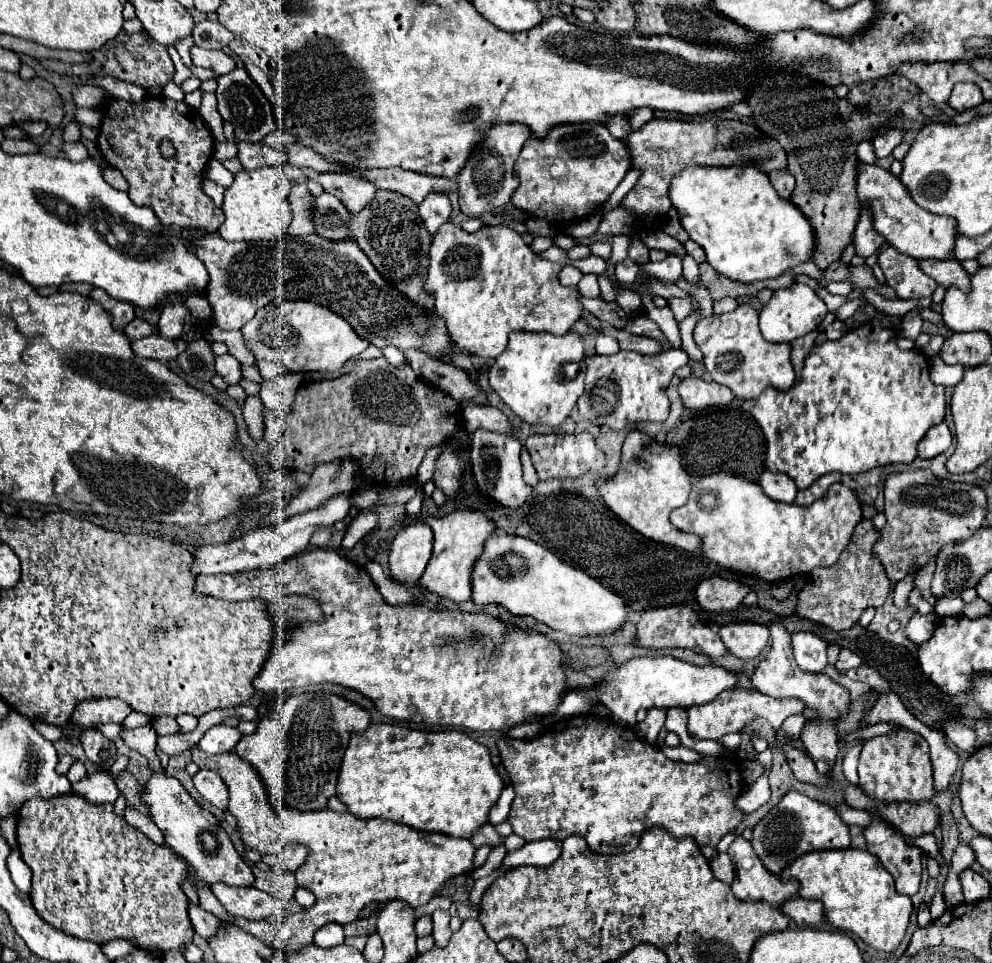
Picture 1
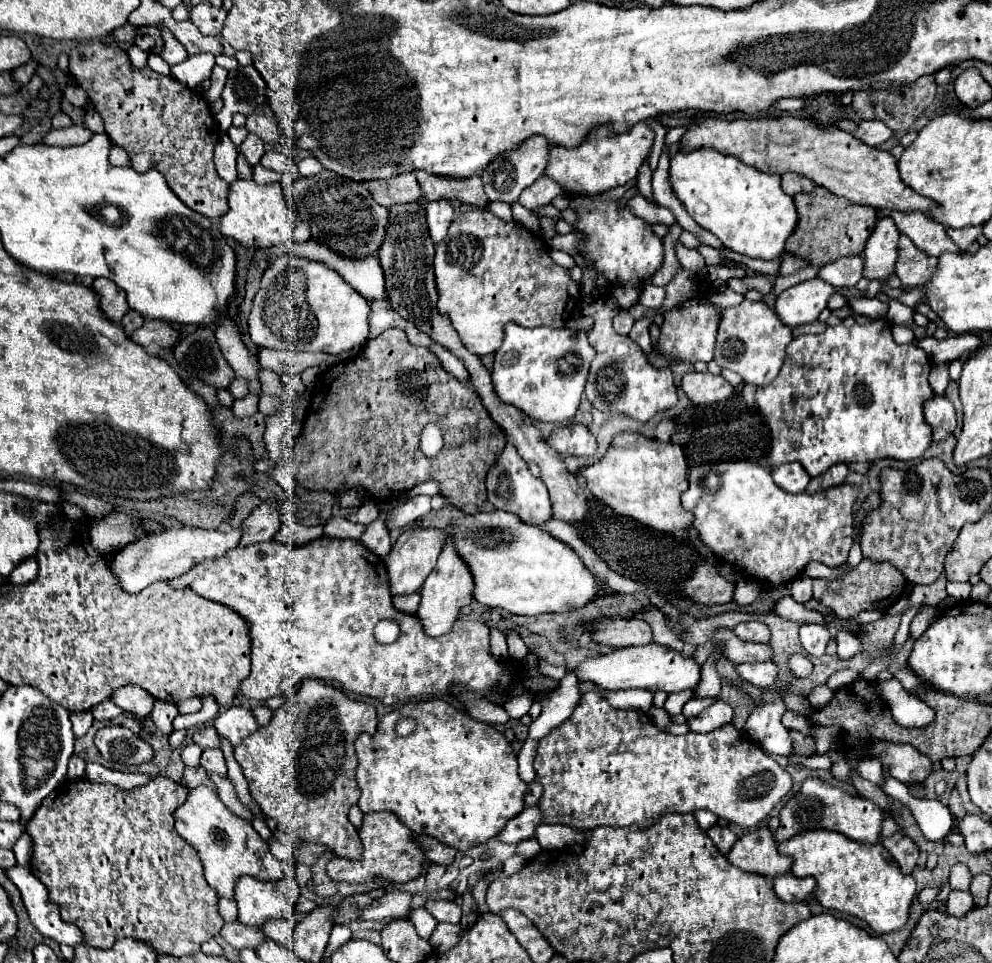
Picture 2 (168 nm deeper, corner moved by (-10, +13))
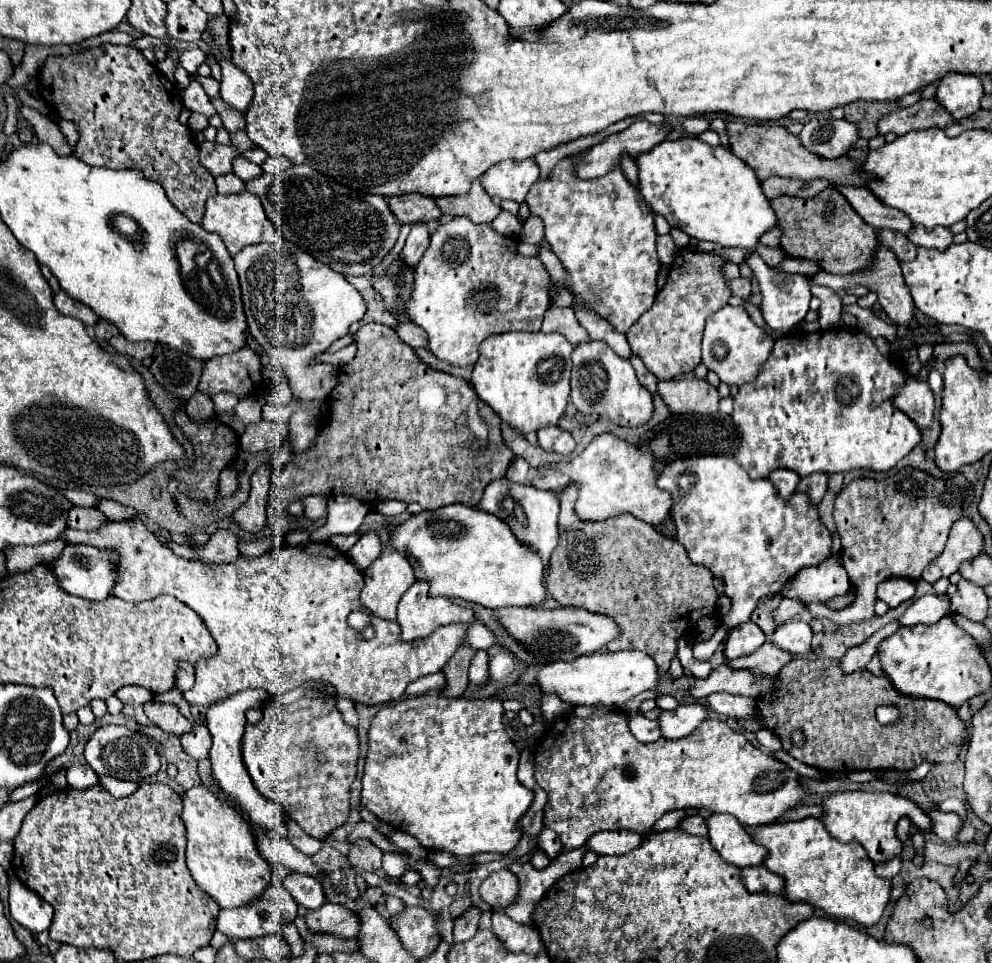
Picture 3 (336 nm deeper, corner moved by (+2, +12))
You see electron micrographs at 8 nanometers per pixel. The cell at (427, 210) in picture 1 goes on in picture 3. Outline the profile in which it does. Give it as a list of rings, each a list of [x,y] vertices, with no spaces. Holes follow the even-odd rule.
[[[414,223],[412,231],[408,235],[408,241],[400,253],[400,259],[406,267],[416,267],[416,263],[422,259],[424,251],[428,249],[430,243],[430,233],[424,223]]]

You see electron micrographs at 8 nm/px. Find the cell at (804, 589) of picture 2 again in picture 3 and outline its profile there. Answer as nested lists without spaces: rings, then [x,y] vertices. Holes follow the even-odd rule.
[[[902,469],[894,475],[886,477],[884,481],[874,479],[856,479],[850,485],[846,485],[838,495],[834,503],[834,523],[836,531],[842,541],[842,561],[848,571],[850,583],[856,585],[856,601],[842,609],[842,611],[824,611],[824,605],[810,605],[812,617],[828,617],[836,625],[850,625],[856,621],[864,621],[874,617],[874,603],[876,603],[876,587],[884,579],[890,577],[906,577],[906,579],[920,579],[924,567],[936,559],[946,545],[948,531],[956,519],[964,515],[968,505],[974,499],[974,489],[966,481],[964,475],[954,475],[950,479],[936,479],[932,475],[926,475],[918,469]]]

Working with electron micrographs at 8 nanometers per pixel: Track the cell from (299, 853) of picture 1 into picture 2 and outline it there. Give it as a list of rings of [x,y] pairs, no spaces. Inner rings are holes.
[[[304,680],[300,690],[290,696],[278,710],[268,726],[260,726],[256,732],[246,736],[236,748],[234,758],[240,764],[252,798],[262,806],[262,812],[274,818],[280,830],[304,840],[322,844],[328,852],[344,858],[362,856],[362,844],[356,828],[348,820],[348,810],[358,802],[360,790],[356,786],[356,752],[354,740],[360,732],[374,734],[378,724],[376,708],[366,702],[356,702],[344,696],[338,688],[324,684],[322,680]]]

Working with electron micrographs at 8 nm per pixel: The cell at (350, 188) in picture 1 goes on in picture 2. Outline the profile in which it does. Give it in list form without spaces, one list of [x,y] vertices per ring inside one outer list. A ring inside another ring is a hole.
[[[408,172],[392,176],[390,180],[368,180],[364,184],[370,190],[374,202],[386,208],[398,202],[420,202],[422,200],[420,186],[414,174],[408,174]]]

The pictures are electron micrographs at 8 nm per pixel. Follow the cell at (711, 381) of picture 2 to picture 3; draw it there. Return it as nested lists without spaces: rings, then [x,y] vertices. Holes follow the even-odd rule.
[[[674,379],[660,381],[658,395],[664,399],[668,409],[676,415],[700,413],[712,415],[718,411],[718,391],[704,379]]]

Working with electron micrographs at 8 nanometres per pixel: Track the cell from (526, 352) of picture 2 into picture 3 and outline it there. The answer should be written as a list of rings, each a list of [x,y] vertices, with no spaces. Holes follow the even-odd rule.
[[[500,333],[488,337],[478,353],[478,361],[472,371],[472,387],[476,395],[494,409],[494,413],[512,429],[520,433],[534,433],[540,427],[546,425],[556,425],[558,419],[564,415],[568,397],[570,397],[570,369],[572,369],[572,359],[570,353],[574,351],[574,345],[558,333]]]

